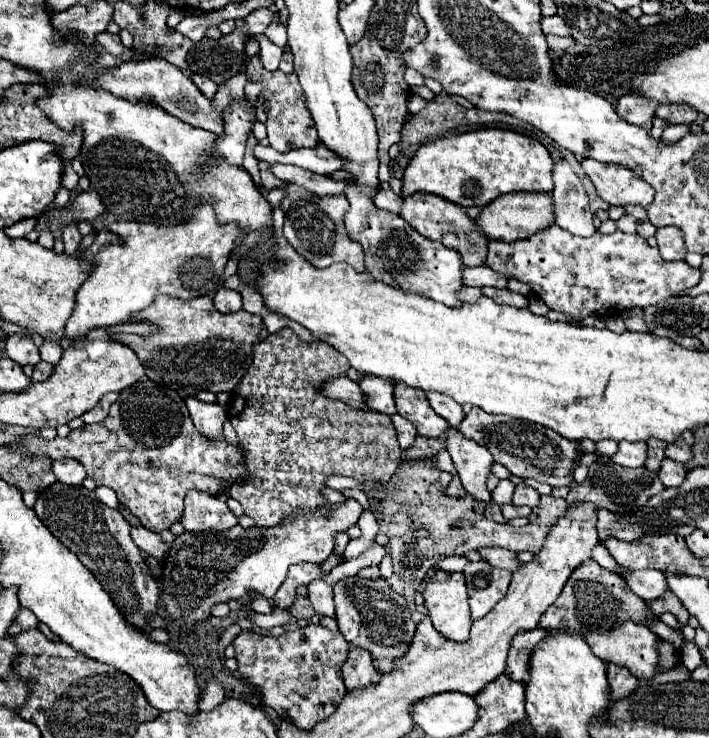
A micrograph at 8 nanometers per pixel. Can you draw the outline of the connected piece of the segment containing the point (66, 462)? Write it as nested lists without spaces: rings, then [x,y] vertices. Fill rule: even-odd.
[[[60,459],[52,463],[52,471],[56,475],[56,479],[60,483],[66,485],[80,485],[86,479],[86,471],[82,467],[82,463],[74,461],[74,459]]]

